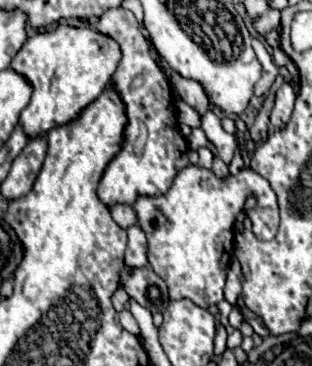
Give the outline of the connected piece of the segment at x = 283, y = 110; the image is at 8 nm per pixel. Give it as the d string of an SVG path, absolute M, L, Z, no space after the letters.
M290 84L280 86L280 90L276 92L276 104L274 104L272 114L270 114L270 122L274 126L282 128L290 120L292 110L294 110L294 98L296 98L296 94L294 94Z

